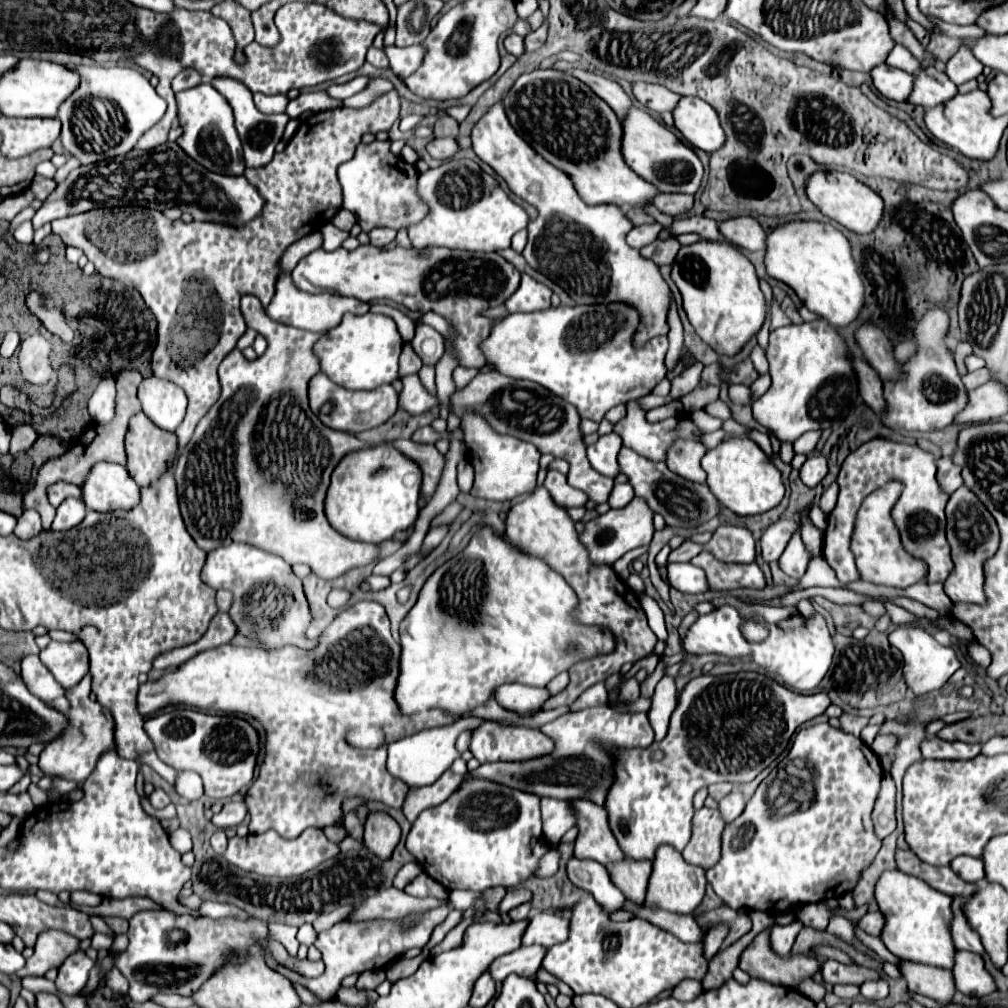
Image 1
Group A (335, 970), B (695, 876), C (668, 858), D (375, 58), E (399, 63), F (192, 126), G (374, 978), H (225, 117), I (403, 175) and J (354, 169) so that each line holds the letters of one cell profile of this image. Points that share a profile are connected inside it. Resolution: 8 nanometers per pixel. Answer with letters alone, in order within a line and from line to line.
A
B C
D
E
F H
G
I J

